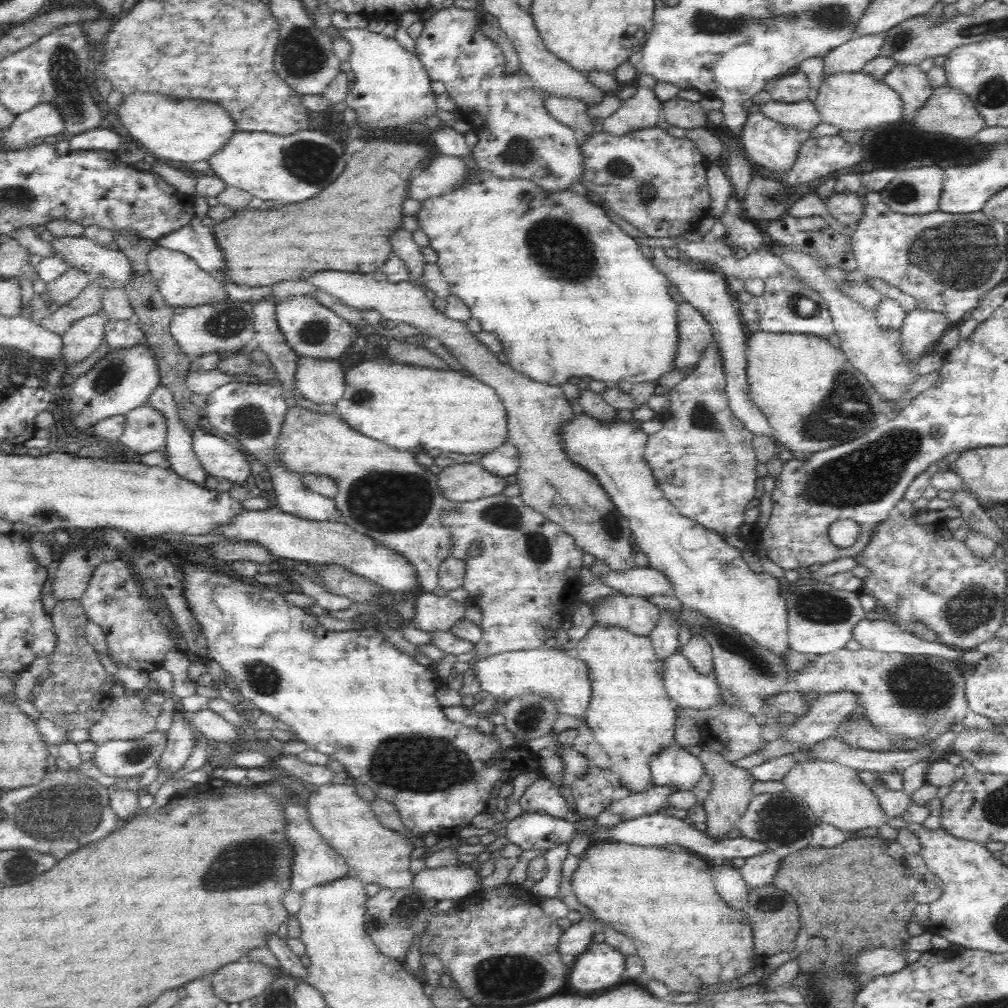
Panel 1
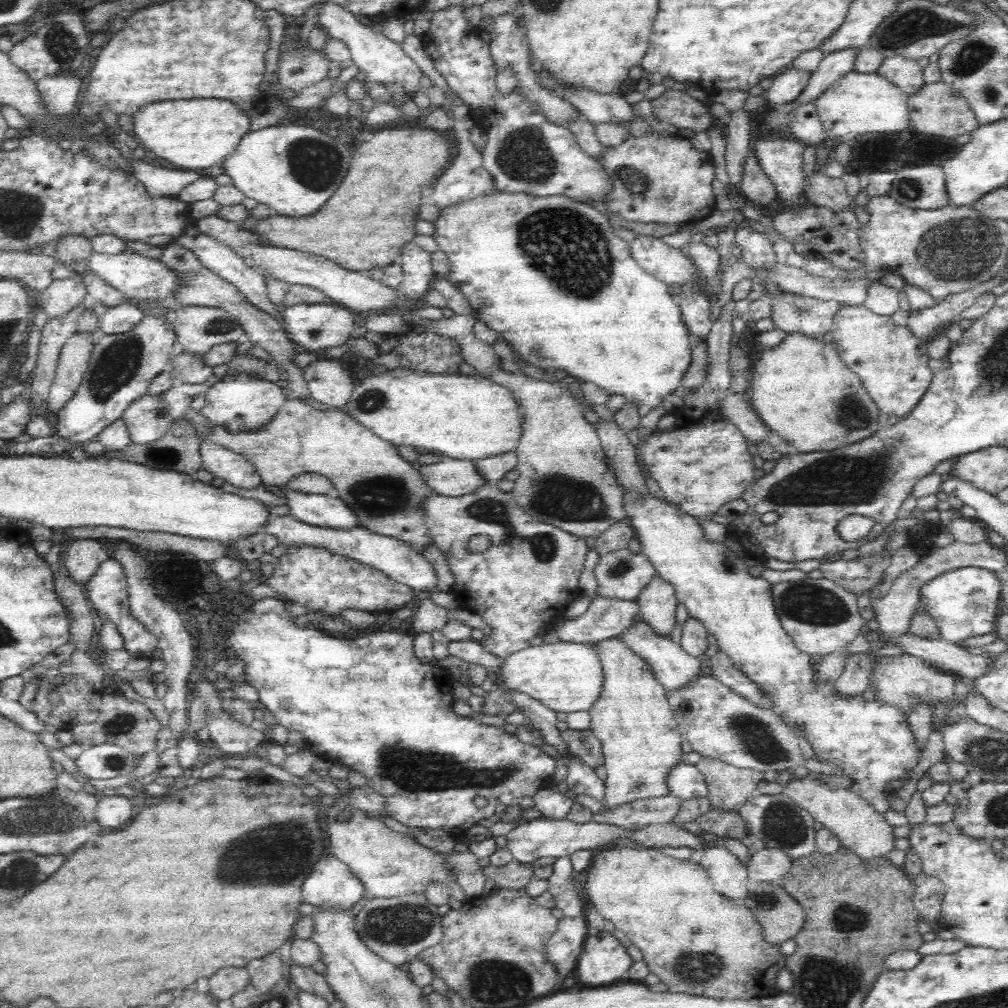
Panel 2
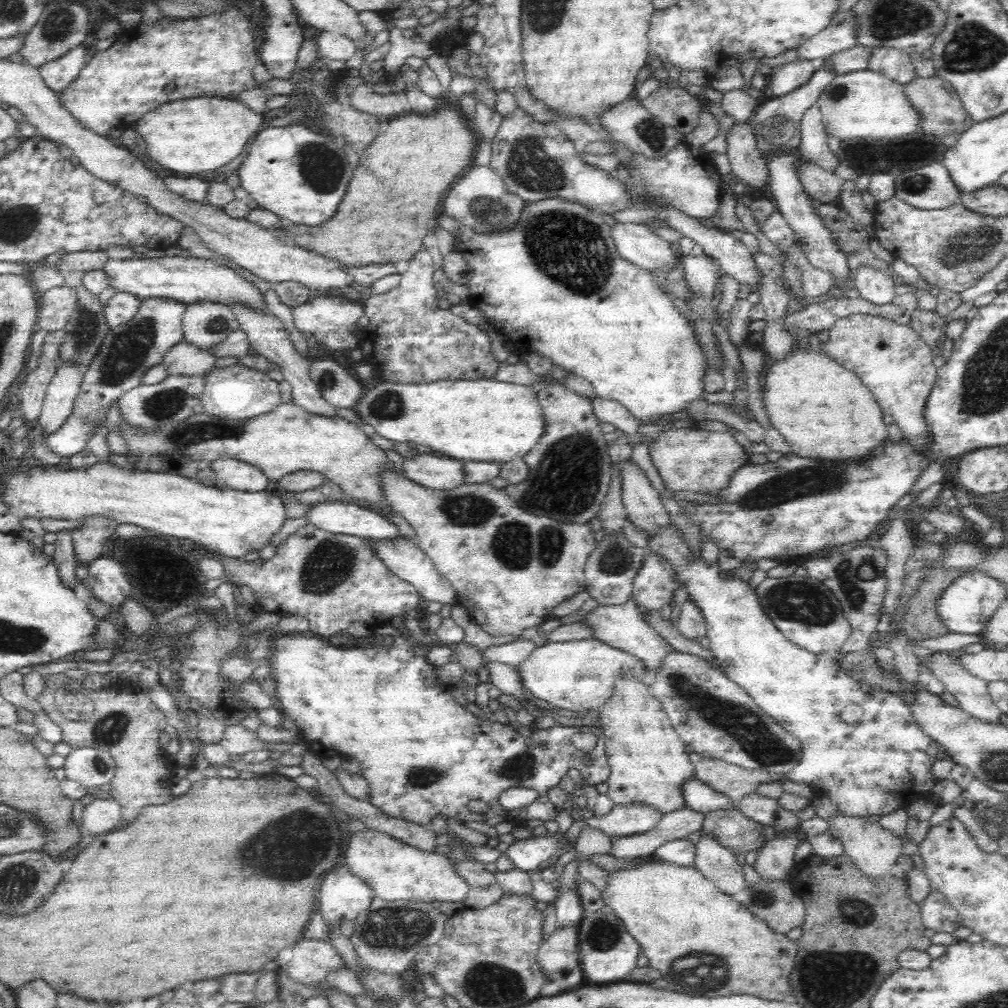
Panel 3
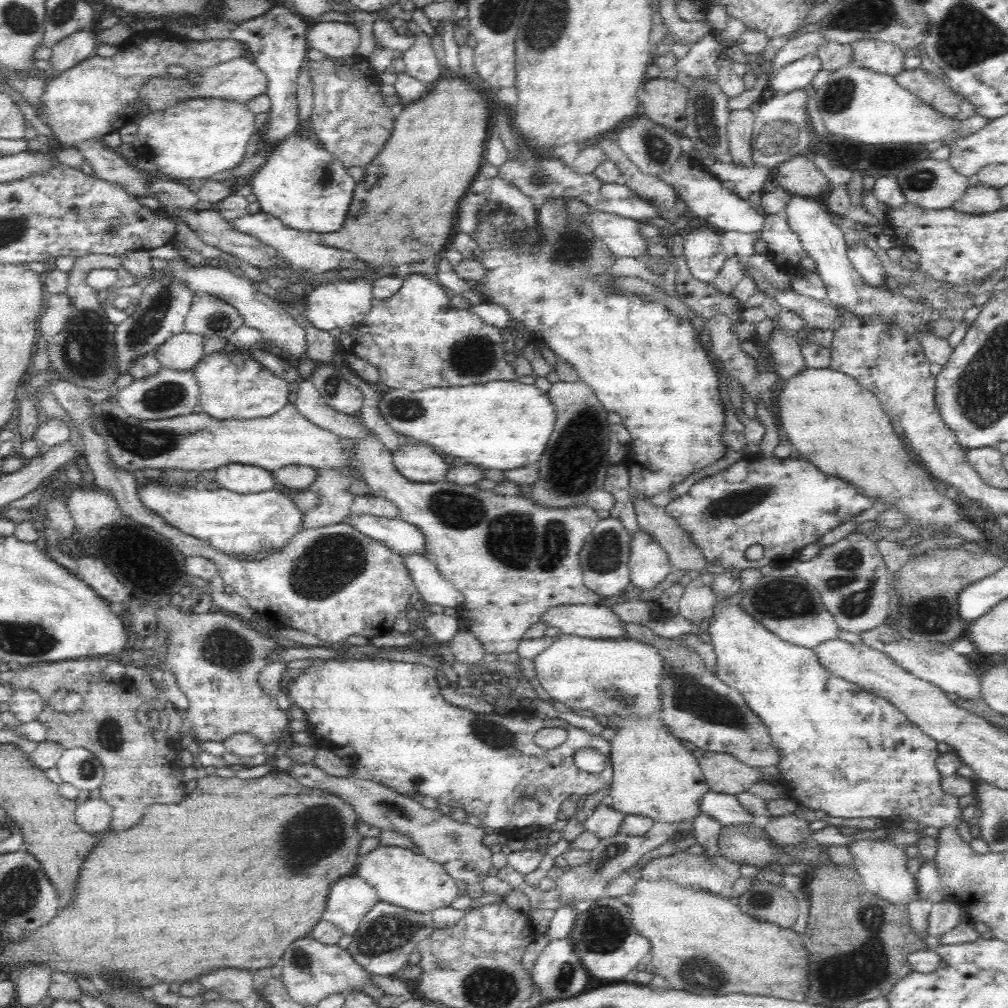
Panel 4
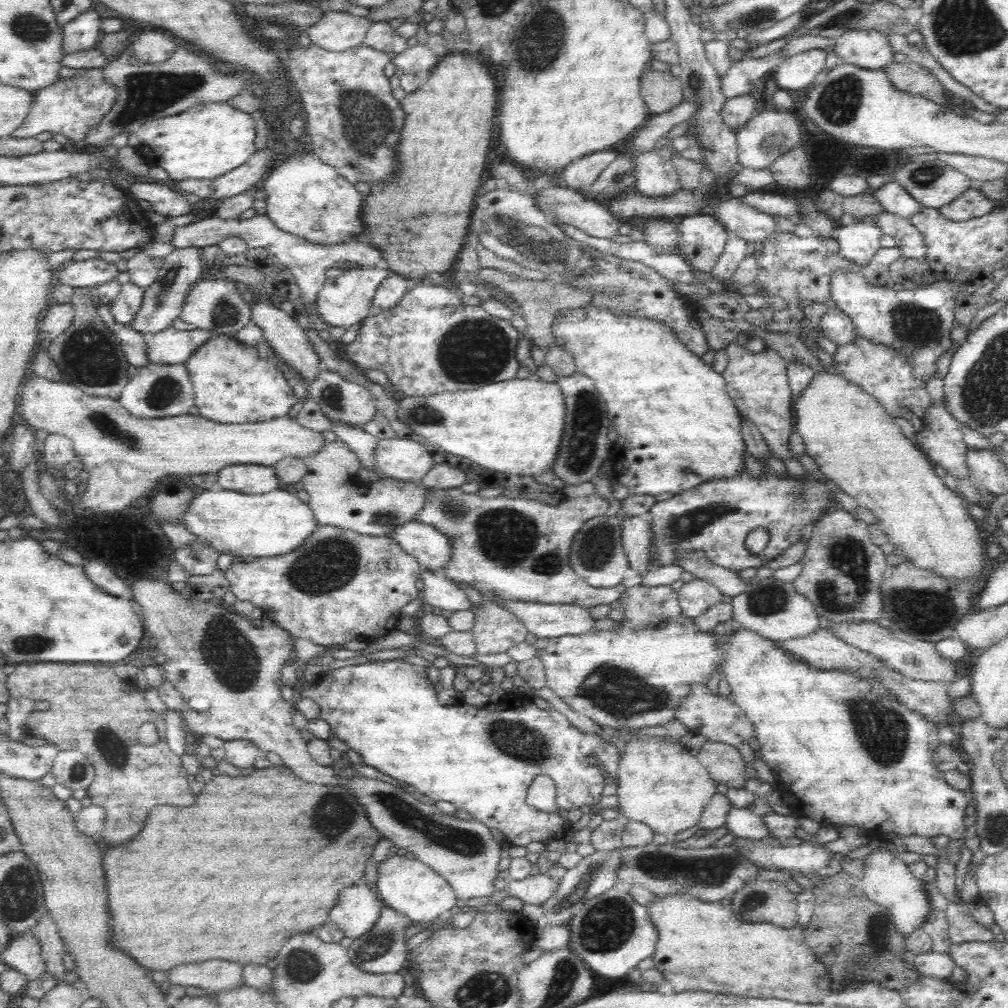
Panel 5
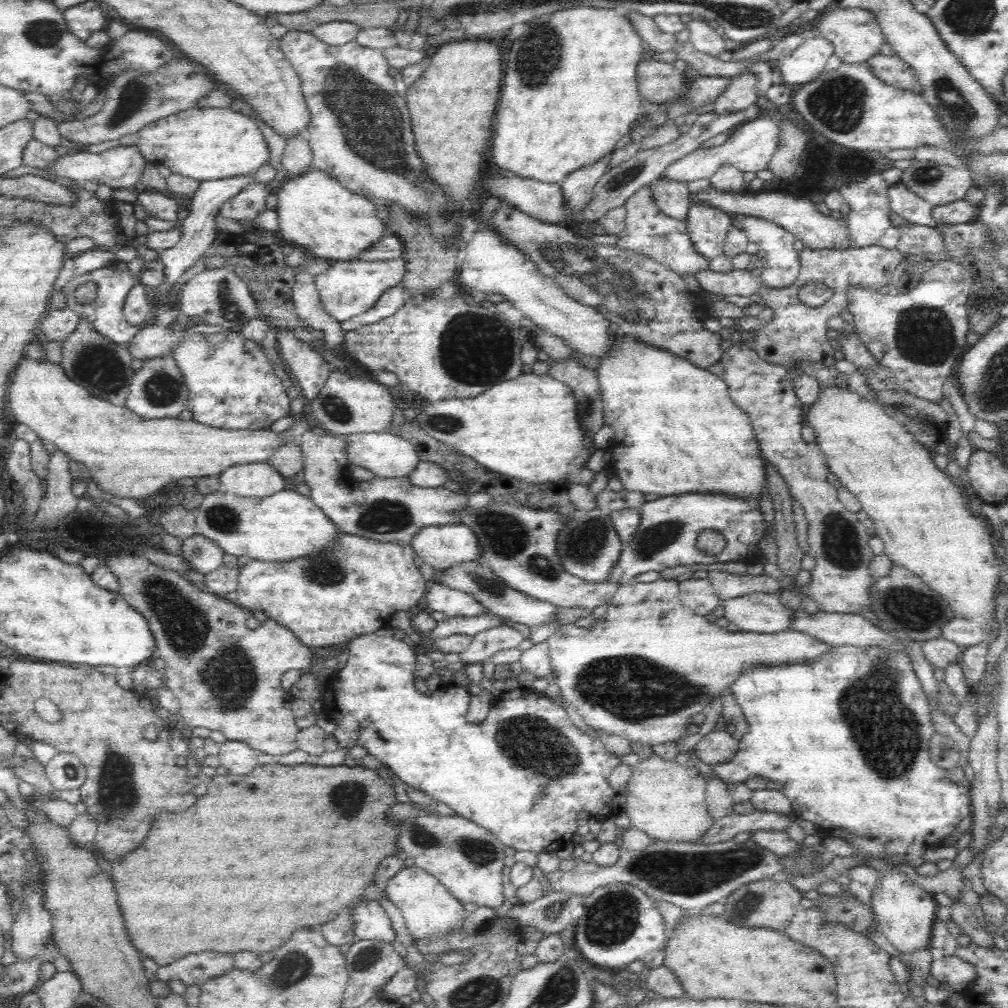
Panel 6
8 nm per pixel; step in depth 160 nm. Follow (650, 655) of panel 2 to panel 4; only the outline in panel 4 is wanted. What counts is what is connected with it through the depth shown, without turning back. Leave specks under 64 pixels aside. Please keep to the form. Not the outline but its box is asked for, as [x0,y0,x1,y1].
[538,604,625,638]

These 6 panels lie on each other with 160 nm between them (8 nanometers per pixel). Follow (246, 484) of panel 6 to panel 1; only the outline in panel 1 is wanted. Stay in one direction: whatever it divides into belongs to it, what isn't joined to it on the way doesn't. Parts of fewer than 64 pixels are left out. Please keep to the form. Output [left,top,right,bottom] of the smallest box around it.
[191,426,252,485]

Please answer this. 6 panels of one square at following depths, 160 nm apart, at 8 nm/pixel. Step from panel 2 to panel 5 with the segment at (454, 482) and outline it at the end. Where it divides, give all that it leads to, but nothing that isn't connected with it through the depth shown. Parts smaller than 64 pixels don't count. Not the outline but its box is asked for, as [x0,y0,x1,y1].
[374,436,432,482]

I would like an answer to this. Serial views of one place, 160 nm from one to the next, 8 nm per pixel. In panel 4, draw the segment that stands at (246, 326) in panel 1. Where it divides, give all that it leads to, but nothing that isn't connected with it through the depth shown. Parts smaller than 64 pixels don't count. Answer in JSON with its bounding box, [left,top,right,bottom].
[183,293,244,340]

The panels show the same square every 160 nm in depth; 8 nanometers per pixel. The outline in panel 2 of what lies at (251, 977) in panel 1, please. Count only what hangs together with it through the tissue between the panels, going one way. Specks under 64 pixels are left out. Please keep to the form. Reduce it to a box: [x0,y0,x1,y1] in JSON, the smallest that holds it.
[208,967,250,1001]

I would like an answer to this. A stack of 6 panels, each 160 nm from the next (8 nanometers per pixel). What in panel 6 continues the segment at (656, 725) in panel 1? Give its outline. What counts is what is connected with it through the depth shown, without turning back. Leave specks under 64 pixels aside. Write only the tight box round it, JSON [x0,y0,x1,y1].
[623,755,713,843]

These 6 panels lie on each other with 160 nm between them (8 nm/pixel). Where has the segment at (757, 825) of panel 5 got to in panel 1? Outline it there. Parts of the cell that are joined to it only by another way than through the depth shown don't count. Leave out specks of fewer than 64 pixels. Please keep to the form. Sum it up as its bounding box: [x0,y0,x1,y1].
[651,745,704,792]

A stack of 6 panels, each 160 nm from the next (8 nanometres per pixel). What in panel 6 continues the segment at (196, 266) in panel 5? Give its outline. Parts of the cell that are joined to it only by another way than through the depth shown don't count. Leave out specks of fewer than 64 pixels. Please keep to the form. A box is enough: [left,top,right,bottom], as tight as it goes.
[151,175,253,304]

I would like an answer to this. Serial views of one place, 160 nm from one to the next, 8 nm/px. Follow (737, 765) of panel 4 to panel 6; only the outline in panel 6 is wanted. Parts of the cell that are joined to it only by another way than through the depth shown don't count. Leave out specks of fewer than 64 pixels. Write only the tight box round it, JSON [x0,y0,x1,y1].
[695,730,739,764]

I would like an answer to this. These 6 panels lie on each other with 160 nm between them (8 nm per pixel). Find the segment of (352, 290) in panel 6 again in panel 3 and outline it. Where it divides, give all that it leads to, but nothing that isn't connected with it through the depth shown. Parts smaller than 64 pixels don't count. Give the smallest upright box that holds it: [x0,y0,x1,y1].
[292,294,365,350]

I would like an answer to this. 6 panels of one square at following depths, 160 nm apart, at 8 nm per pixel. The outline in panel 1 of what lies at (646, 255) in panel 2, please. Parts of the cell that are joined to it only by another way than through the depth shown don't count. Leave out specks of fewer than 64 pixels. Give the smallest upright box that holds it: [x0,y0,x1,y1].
[651,247,774,437]

